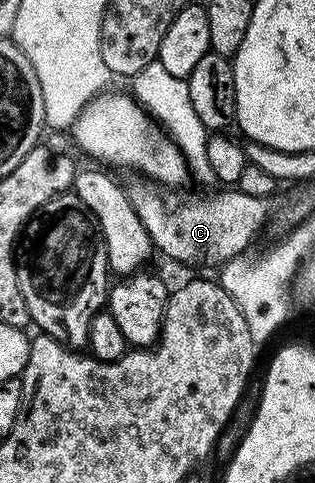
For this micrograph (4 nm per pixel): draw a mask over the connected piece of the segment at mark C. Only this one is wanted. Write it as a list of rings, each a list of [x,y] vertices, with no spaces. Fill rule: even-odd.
[[[135,177],[131,184],[126,184],[125,190],[129,197],[129,205],[133,213],[145,225],[145,229],[151,238],[152,248],[179,263],[188,263],[191,267],[209,266],[218,268],[228,259],[242,256],[247,251],[246,247],[259,235],[259,230],[266,225],[267,219],[272,218],[273,203],[265,197],[249,197],[249,193],[238,189],[219,189],[216,195],[203,195],[200,199],[174,199],[174,194],[164,193],[154,182],[143,177]]]

